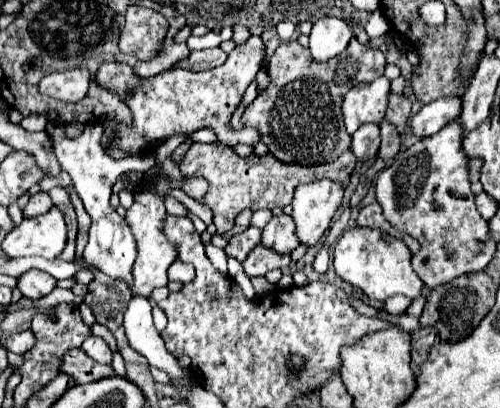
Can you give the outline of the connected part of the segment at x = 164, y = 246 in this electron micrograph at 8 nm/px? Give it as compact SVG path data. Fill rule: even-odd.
M143 183L135 191L135 201L127 209L125 221L131 227L131 233L137 243L137 259L133 265L133 293L139 297L149 297L155 287L167 285L167 267L175 261L177 253L175 247L165 239L161 233L161 219L165 217L165 205L163 205L163 187L159 183Z

